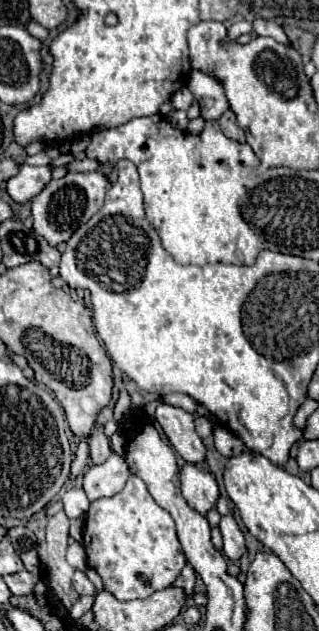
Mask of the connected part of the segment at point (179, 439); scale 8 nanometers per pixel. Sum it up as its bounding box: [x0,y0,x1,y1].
[156,403,204,463]

